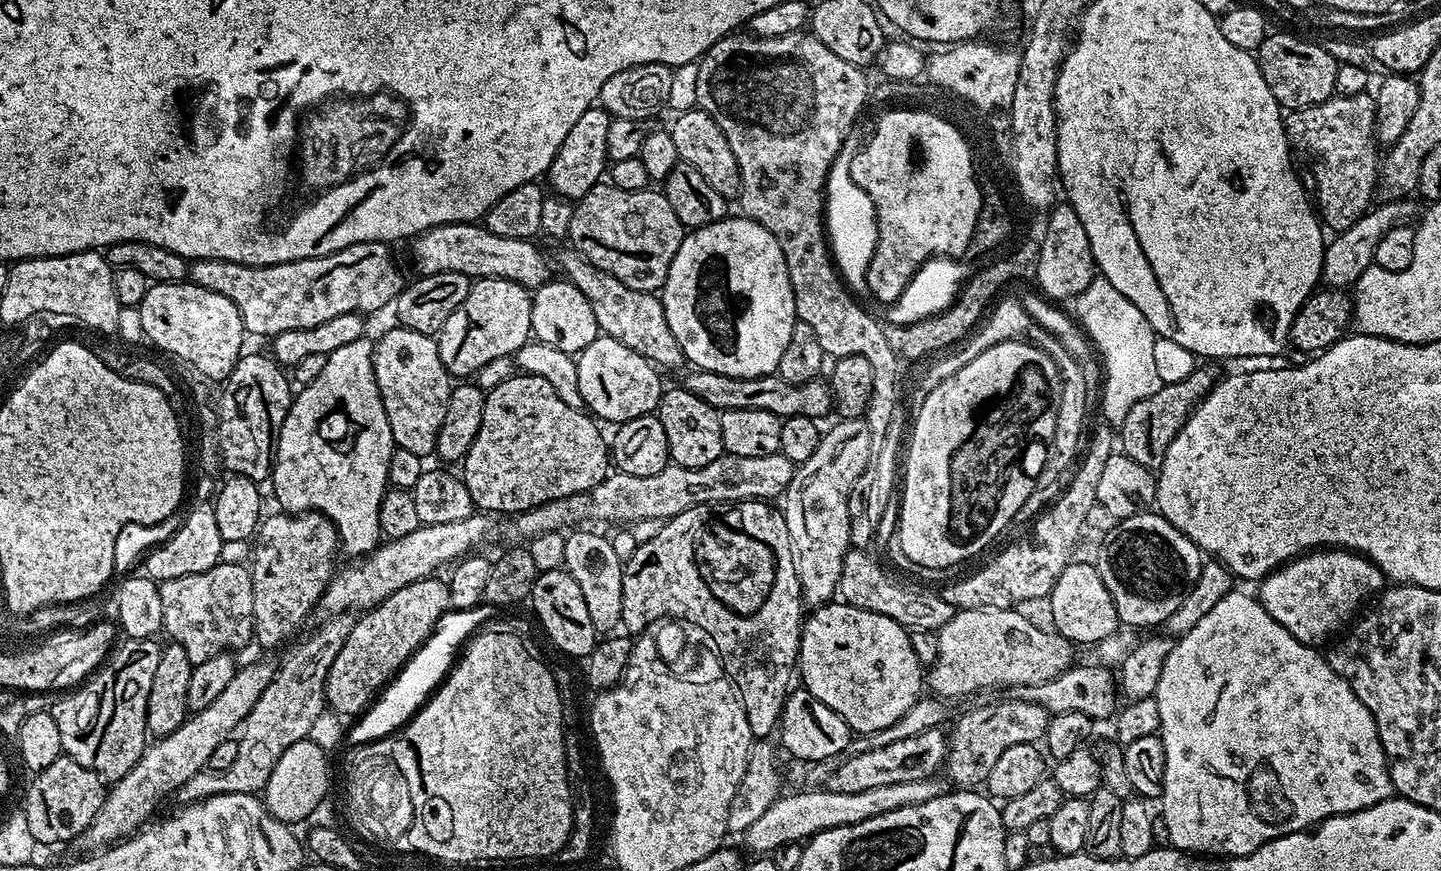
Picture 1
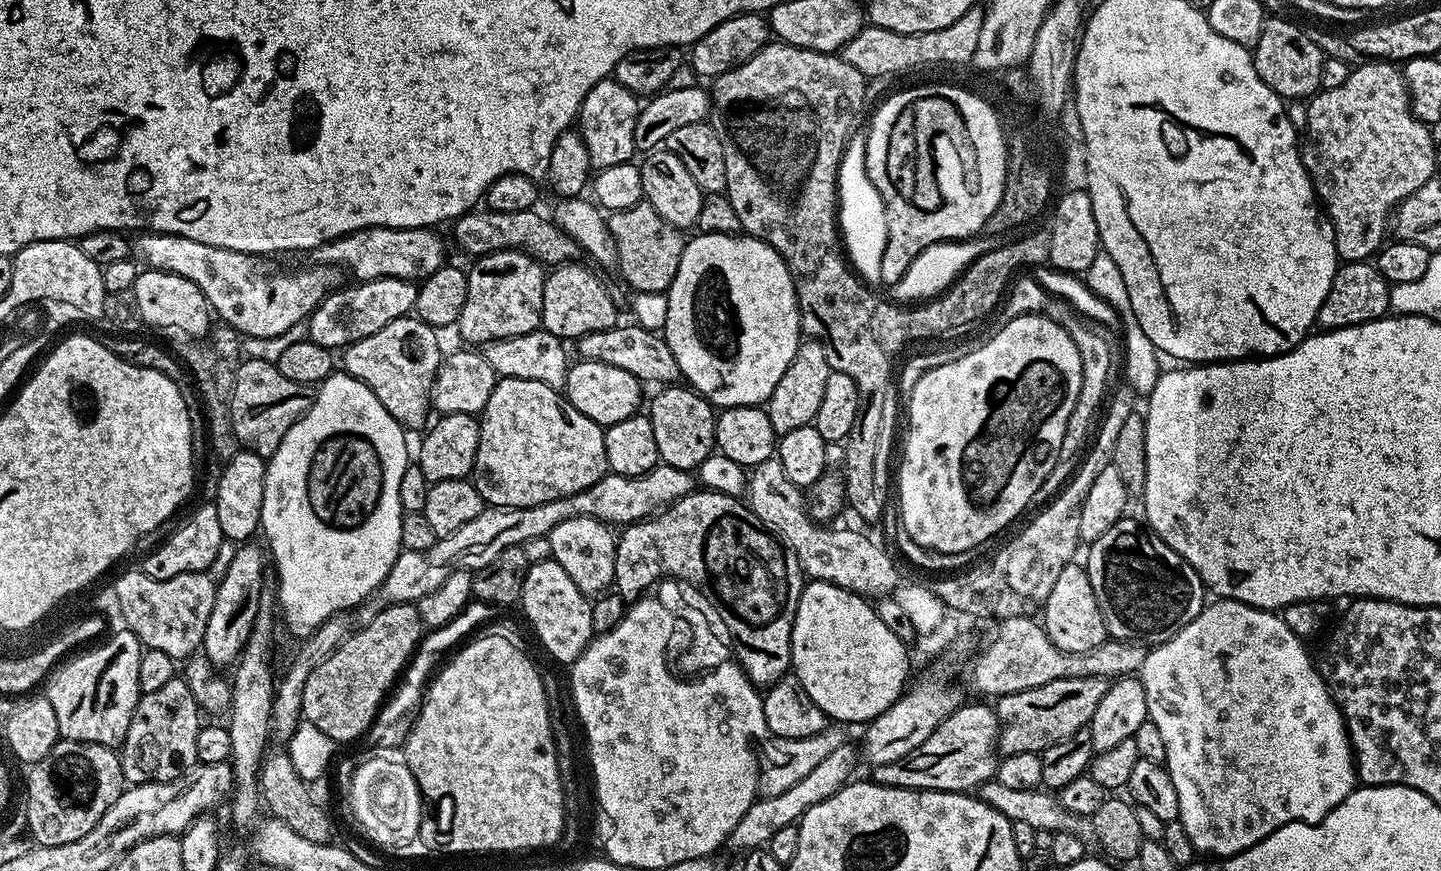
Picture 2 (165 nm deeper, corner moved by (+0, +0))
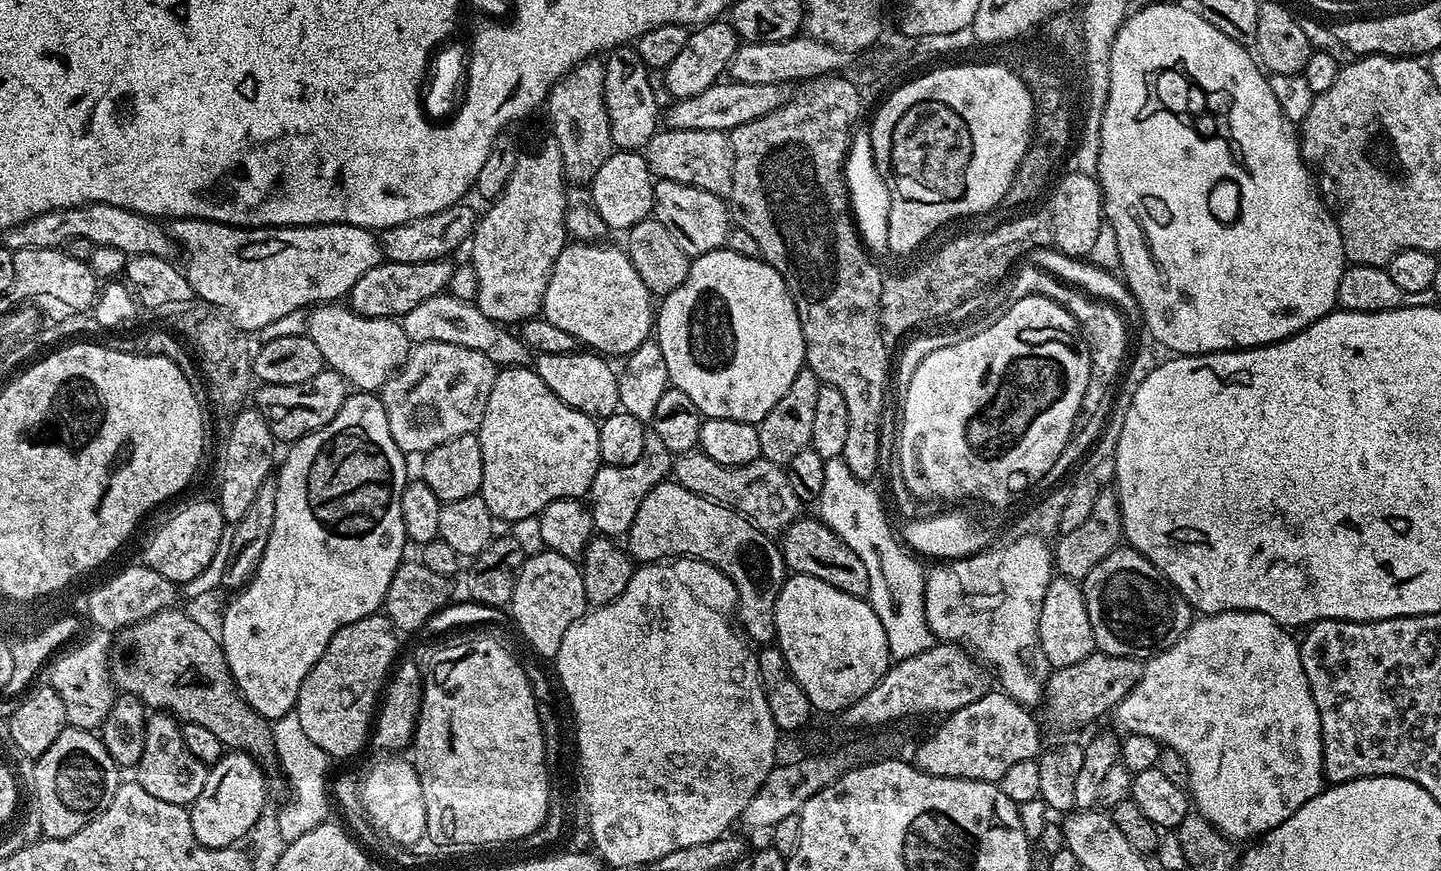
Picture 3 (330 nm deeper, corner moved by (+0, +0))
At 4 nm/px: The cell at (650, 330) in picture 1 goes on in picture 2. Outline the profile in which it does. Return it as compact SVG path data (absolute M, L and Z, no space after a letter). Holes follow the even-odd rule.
M473 210L465 212L463 216L457 216L451 225L452 236L456 244L471 258L479 258L490 252L501 250L515 250L527 252L536 257L545 266L559 266L581 259L582 251L570 234L564 233L559 225L551 219L543 220L539 211L515 212L514 214L502 214L501 212L489 212L487 210Z

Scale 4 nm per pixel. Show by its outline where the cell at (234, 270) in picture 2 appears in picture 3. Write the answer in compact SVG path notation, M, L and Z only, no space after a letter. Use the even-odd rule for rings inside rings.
M83 203L73 208L52 208L37 216L16 224L13 228L3 229L3 247L12 253L18 250L46 250L60 248L70 238L90 238L94 246L114 246L130 256L154 254L165 258L174 252L174 241L167 231L159 228L157 221L151 216L144 216L141 212L130 212L126 208L119 208L113 204Z

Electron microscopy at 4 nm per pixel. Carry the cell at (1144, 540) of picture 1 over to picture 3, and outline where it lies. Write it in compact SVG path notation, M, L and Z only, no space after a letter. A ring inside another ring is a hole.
M1118 546L1110 554L1106 554L1106 558L1102 558L1102 562L1098 562L1098 566L1094 566L1094 570L1084 576L1082 587L1096 647L1099 651L1115 656L1157 656L1159 652L1174 646L1174 642L1182 638L1194 619L1194 609L1186 602L1184 595L1160 573L1158 566L1151 564L1141 552L1131 546Z

